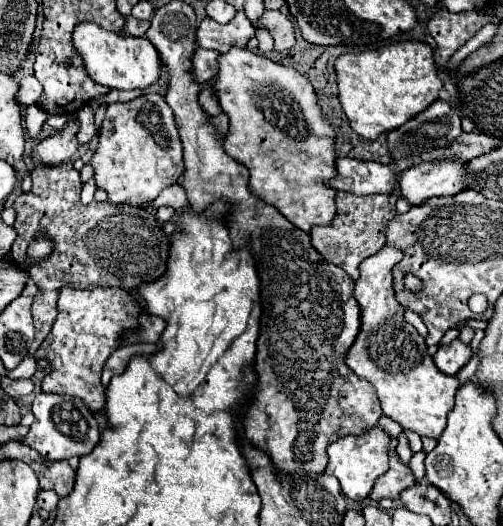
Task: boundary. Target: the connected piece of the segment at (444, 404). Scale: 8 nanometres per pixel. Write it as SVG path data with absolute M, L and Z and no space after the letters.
M383 247L359 265L361 277L355 281L353 297L361 309L361 329L345 355L345 363L355 375L375 387L381 409L387 417L421 437L439 439L447 427L447 413L455 407L455 393L461 383L455 377L443 375L435 367L427 353L425 339L403 317L405 307L395 299L391 277L391 269L401 257L403 253L399 249Z

